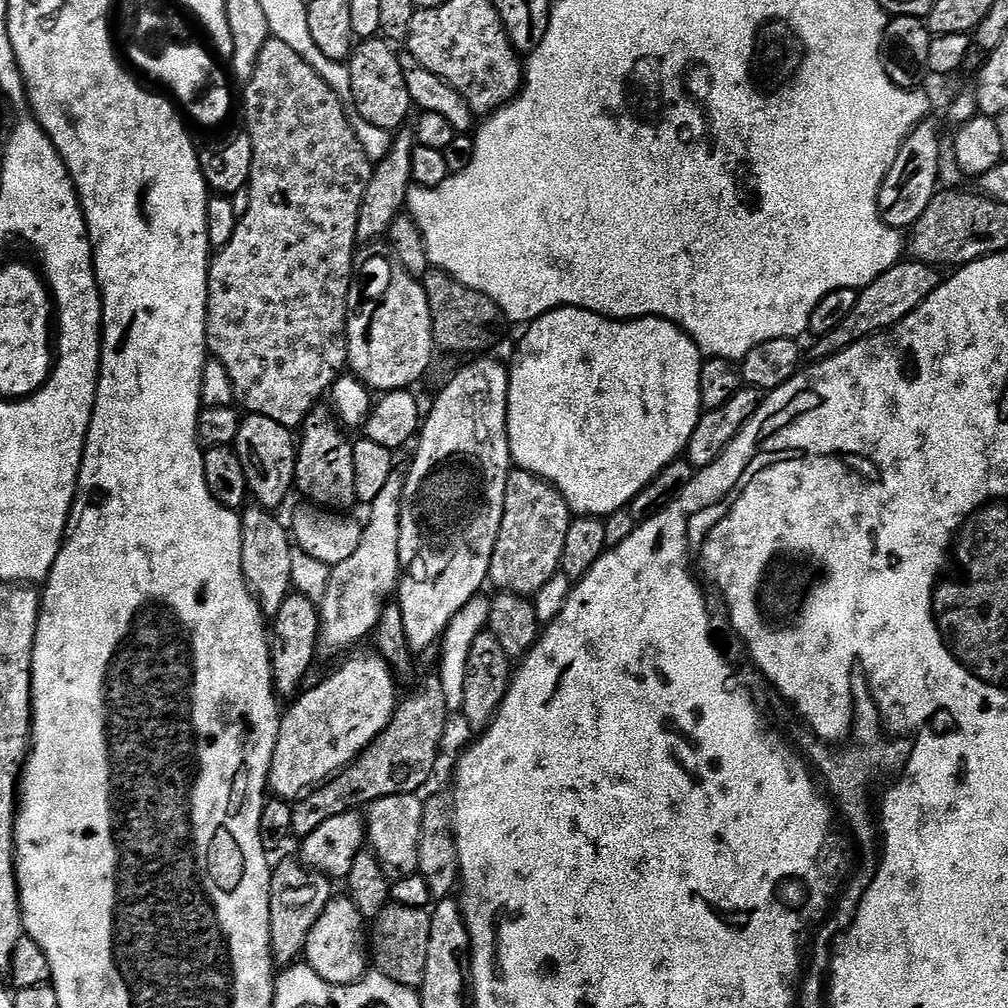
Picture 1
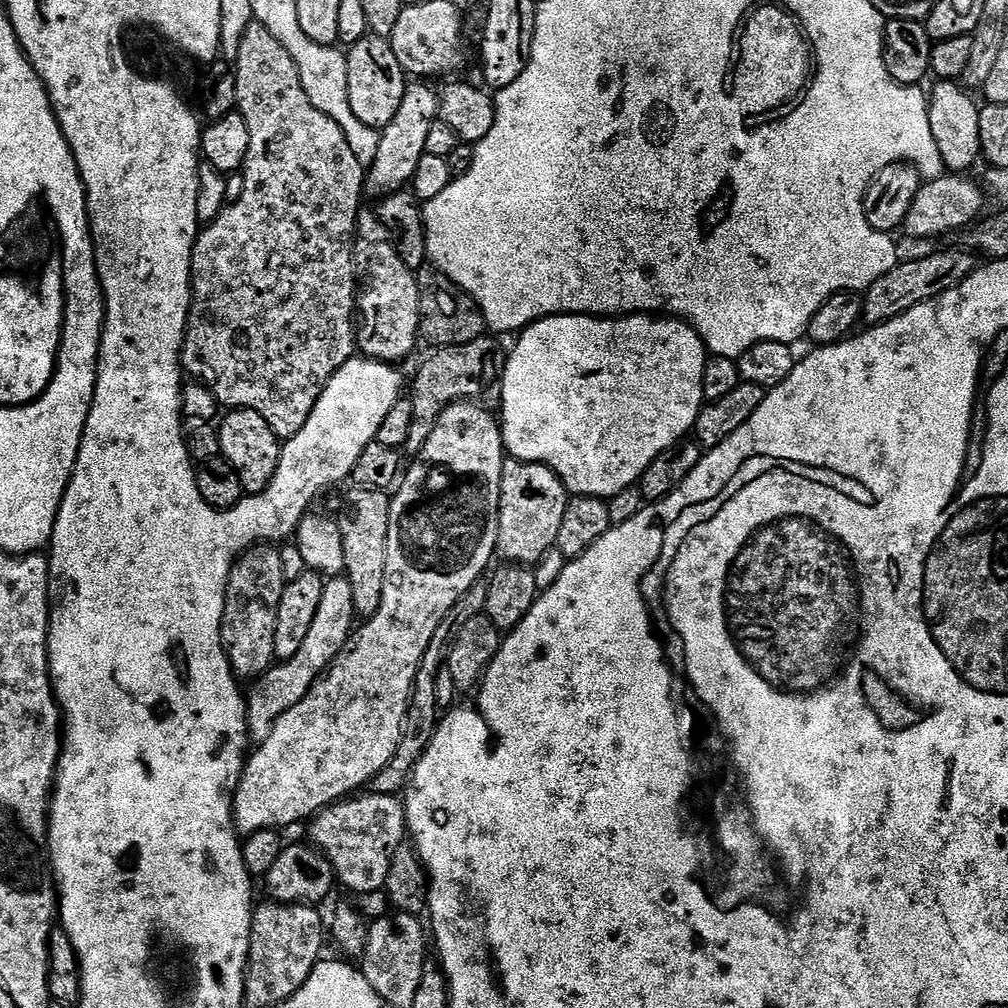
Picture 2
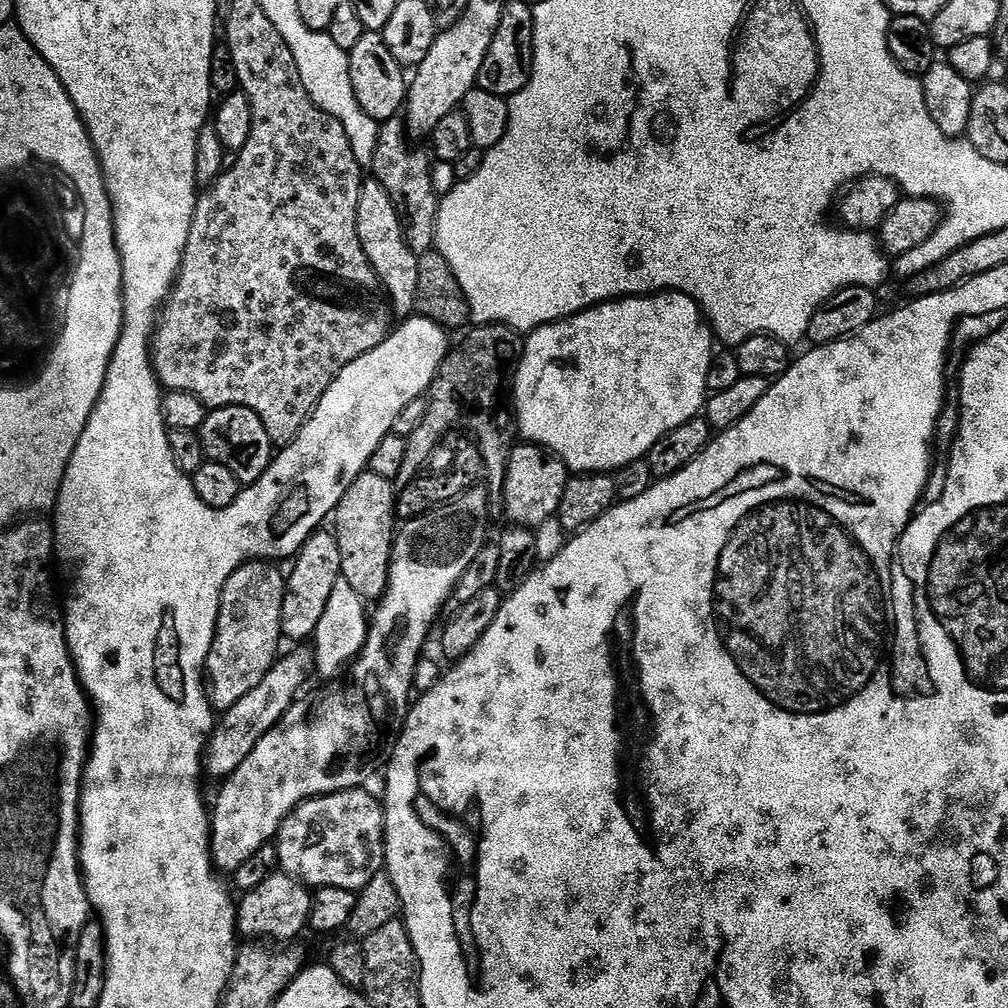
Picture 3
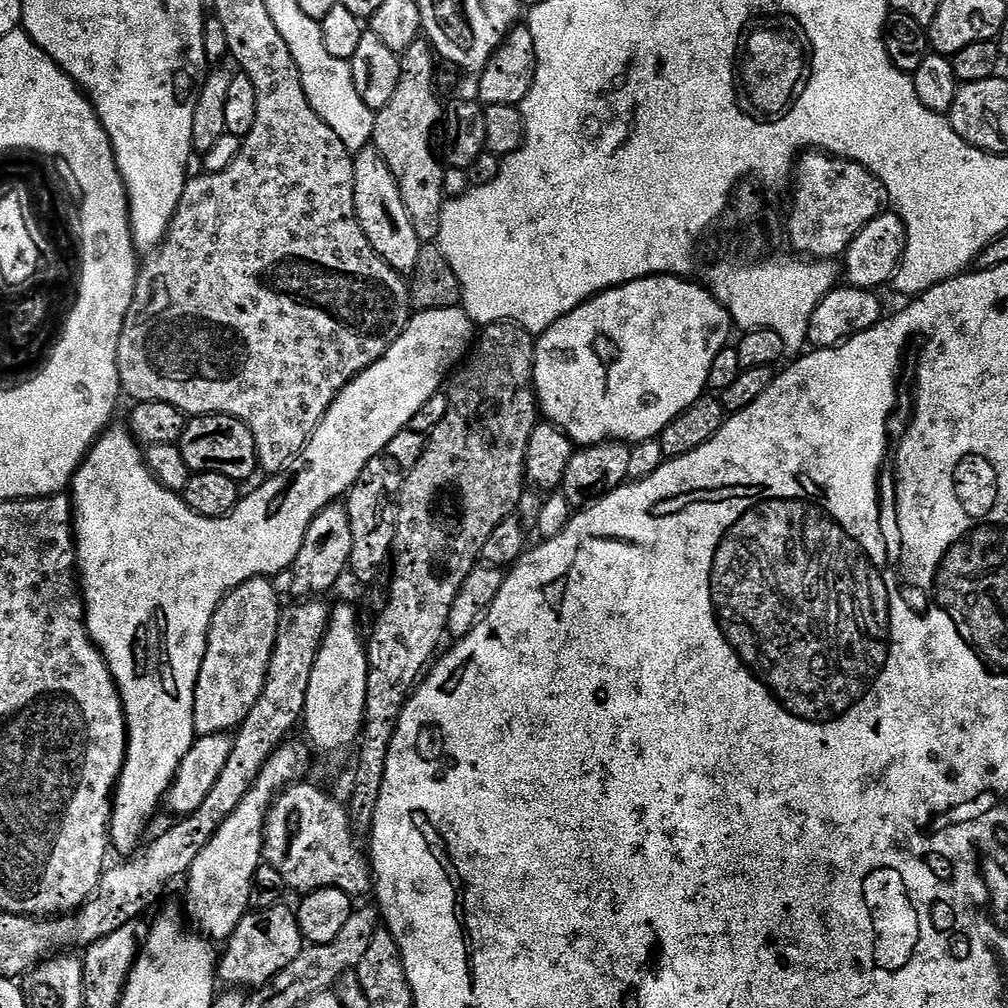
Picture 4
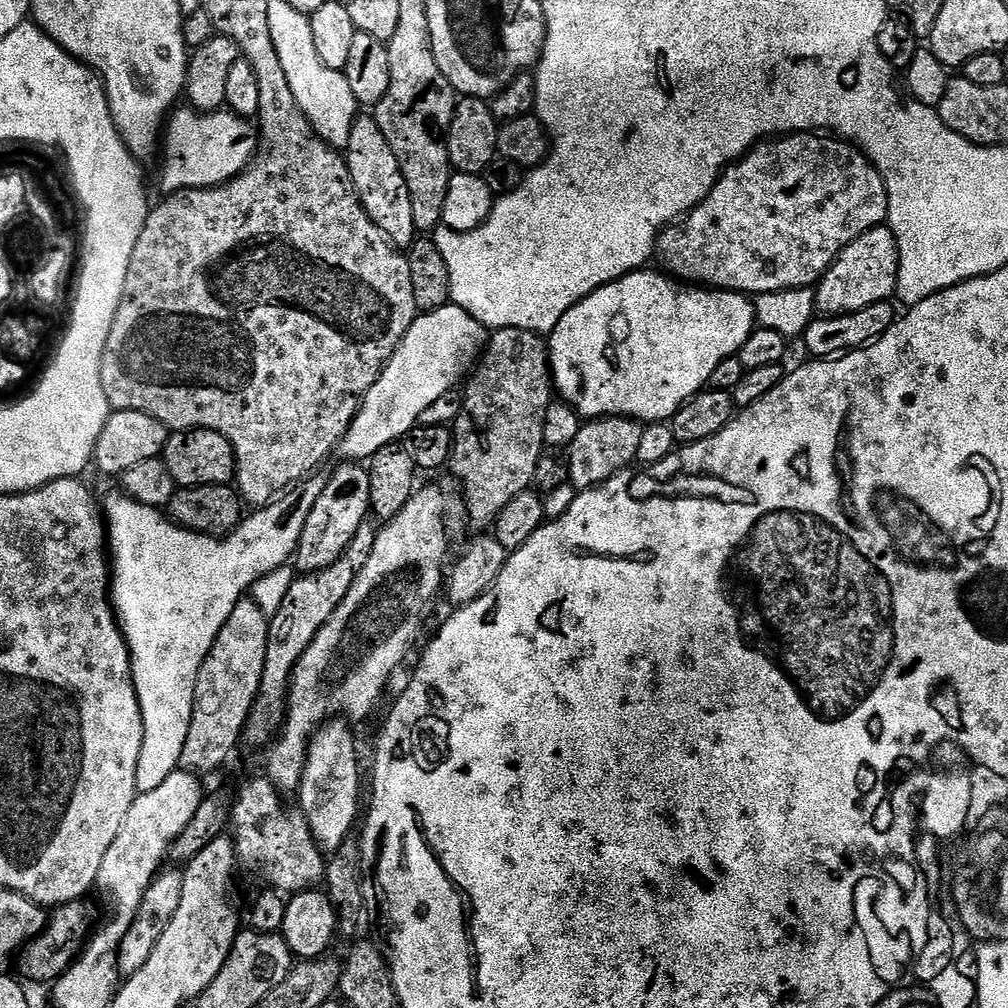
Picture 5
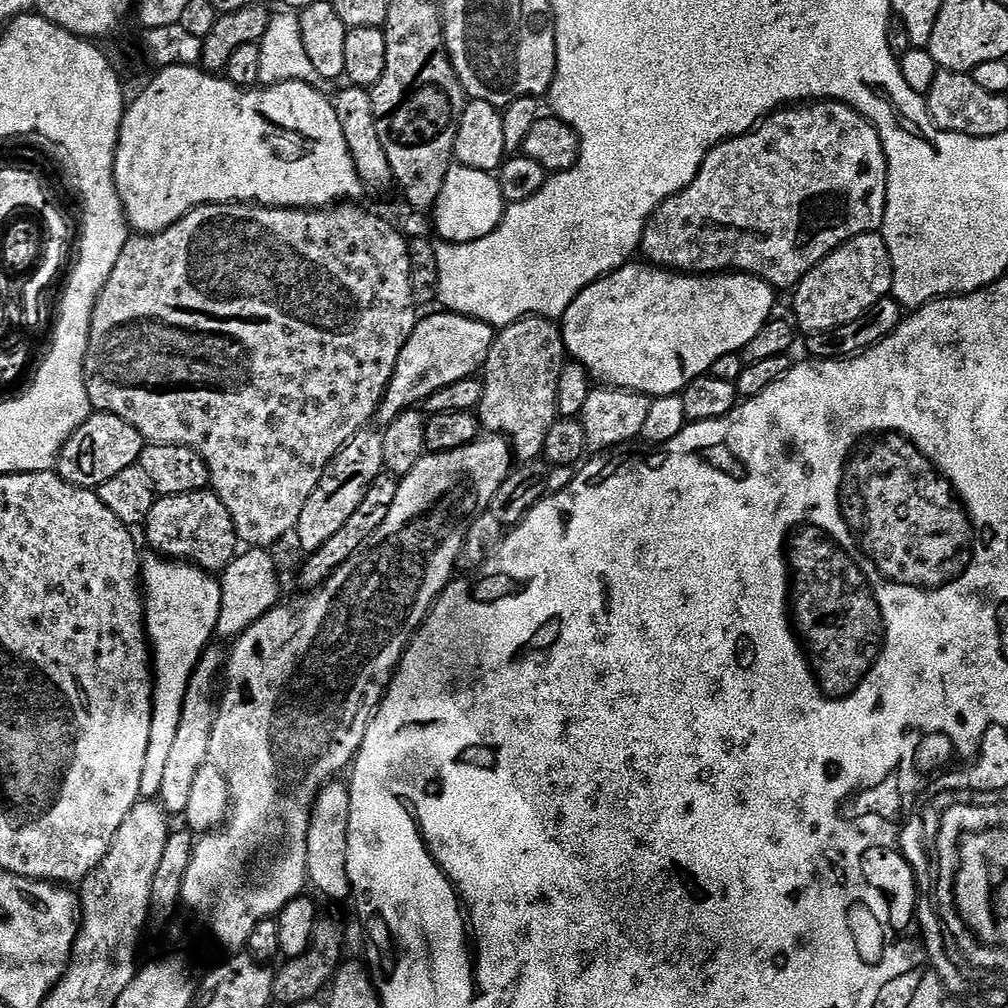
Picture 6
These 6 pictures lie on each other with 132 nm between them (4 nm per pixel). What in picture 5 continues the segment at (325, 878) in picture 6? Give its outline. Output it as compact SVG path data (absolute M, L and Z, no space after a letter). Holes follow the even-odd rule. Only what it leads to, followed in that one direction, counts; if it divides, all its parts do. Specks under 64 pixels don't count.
M332 718L317 727L308 744L308 757L298 789L299 811L308 820L308 829L312 831L314 842L328 854L336 852L344 839L351 835L350 830L356 822L356 810L362 806L356 740L347 723L347 719Z

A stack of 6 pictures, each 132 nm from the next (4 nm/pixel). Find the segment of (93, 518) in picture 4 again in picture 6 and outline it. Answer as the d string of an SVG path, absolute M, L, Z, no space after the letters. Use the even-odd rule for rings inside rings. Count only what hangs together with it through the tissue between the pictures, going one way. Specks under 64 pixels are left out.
M439 311L417 323L406 346L398 354L398 366L378 409L381 425L386 426L398 418L398 414L415 409L430 394L442 390L442 386L475 377L483 369L490 346L496 341L492 325L471 320L469 316L457 316L455 312ZM152 554L142 564L142 595L146 601L146 627L150 641L150 651L154 661L154 687L152 689L152 721L150 722L150 746L146 746L146 766L144 767L143 789L152 794L159 793L160 783L174 738L178 735L178 722L182 722L182 706L186 698L188 683L196 663L209 647L208 639L217 635L219 611L222 608L220 580L211 572L196 567L195 564L169 560L159 554Z

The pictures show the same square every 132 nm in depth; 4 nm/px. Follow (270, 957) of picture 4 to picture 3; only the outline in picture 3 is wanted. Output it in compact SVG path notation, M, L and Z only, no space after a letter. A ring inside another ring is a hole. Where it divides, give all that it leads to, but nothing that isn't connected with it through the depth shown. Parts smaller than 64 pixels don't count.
M277 870L271 876L267 876L259 881L253 892L248 892L244 896L244 901L239 901L236 909L236 926L241 937L252 942L272 942L268 940L288 940L284 942L296 942L296 939L303 934L304 928L309 927L312 919L312 898L313 893L307 884L297 880L294 876L289 876L283 870Z

